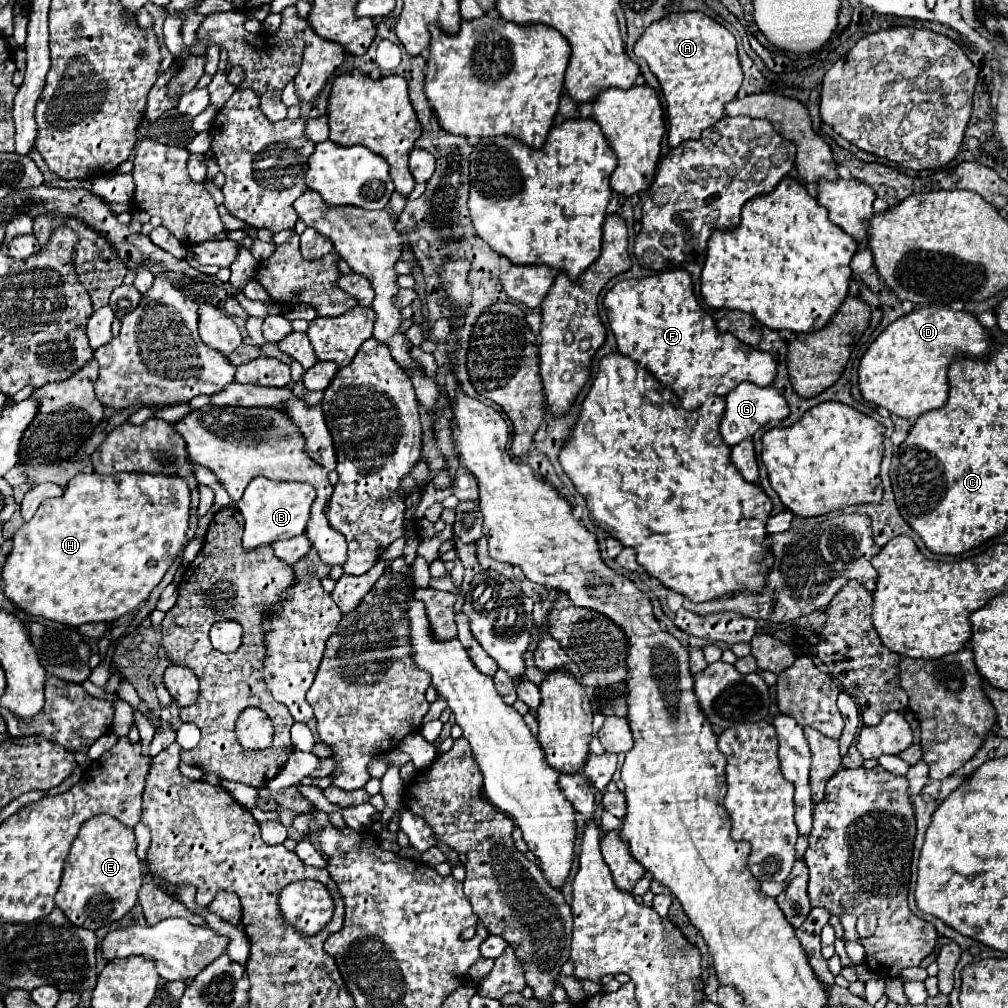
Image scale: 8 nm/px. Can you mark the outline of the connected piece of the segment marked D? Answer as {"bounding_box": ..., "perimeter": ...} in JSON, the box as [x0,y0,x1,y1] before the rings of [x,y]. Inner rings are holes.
{"bounding_box":[858,306,988,422],"perimeter":[[[922,306],[912,310],[910,314],[894,320],[864,352],[860,366],[858,366],[858,386],[864,400],[886,408],[890,414],[908,418],[910,422],[916,420],[920,414],[944,406],[948,398],[948,364],[956,356],[984,356],[988,354],[988,334],[986,328],[976,320],[970,312],[956,312],[948,306]]]}

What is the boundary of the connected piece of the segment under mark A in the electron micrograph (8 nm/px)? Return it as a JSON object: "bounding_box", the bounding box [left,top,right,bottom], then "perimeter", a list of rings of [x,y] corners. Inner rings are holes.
{"bounding_box":[634,12,742,148],"perimeter":[[[702,12],[670,14],[654,22],[634,44],[634,54],[648,62],[660,82],[666,100],[670,148],[690,138],[698,140],[702,130],[714,126],[724,116],[724,104],[734,100],[742,86],[736,38],[730,30]]]}

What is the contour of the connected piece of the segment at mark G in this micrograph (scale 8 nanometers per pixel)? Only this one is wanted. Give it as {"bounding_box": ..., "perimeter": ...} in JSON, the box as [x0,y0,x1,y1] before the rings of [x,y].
{"bounding_box":[720,382,790,446],"perimeter":[[[744,382],[744,384],[736,386],[734,390],[730,390],[730,392],[726,394],[726,410],[724,410],[724,416],[722,416],[722,422],[720,422],[722,440],[724,440],[728,446],[736,446],[736,444],[740,444],[742,440],[752,438],[754,432],[756,432],[758,428],[762,428],[764,424],[768,424],[768,422],[780,422],[780,420],[784,420],[788,414],[790,414],[790,410],[788,410],[788,406],[786,406],[786,400],[784,400],[784,396],[782,396],[774,386],[760,388],[760,386],[756,386],[756,384]]]}

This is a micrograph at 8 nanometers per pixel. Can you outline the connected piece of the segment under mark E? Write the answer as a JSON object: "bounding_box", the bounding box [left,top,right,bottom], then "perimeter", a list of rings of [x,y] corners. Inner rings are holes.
{"bounding_box":[56,814,144,930],"perimeter":[[[100,814],[86,820],[72,842],[64,864],[62,884],[56,892],[56,906],[72,924],[98,930],[132,910],[142,880],[144,876],[136,856],[134,830],[116,822],[110,814]]]}

